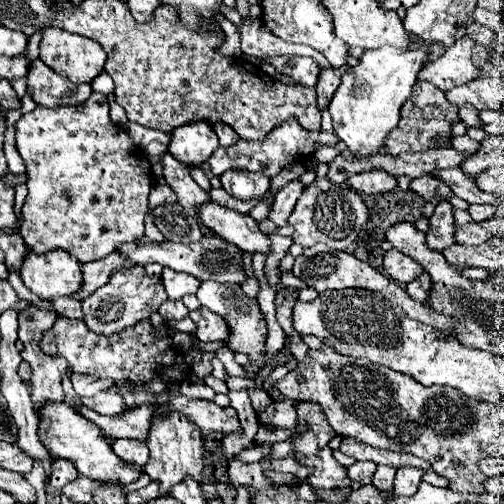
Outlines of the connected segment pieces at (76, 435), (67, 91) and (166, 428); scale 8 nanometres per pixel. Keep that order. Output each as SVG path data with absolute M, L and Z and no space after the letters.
M66 402L46 404L40 410L40 420L44 424L48 424L46 442L44 442L48 452L52 452L56 458L72 460L82 476L88 476L88 478L100 480L100 482L120 482L124 486L132 484L140 478L142 472L136 472L134 464L128 464L124 460L120 460L112 452L106 438L102 436L102 430L96 424L92 424L90 420L86 420L82 414L78 414L70 404L66 404Z
M36 58L28 70L28 90L26 94L32 96L32 100L38 106L76 106L82 104L90 94L90 84L72 84L68 78L56 74L46 64L40 64Z
M168 412L168 414L154 414L150 418L150 430L146 444L150 448L150 458L144 466L144 472L160 482L160 490L164 494L170 492L170 488L184 480L186 474L194 476L198 482L202 482L202 470L206 466L204 460L204 438L202 432L180 412Z

